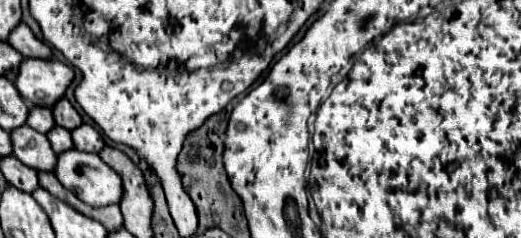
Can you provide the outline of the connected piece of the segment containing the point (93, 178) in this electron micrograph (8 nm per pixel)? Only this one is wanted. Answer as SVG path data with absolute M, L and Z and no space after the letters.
M65 150L61 154L57 154L57 166L55 166L55 174L59 178L59 182L73 190L77 194L77 198L81 198L85 204L91 206L107 206L107 204L119 204L121 200L121 178L115 170L111 170L101 158L99 154L91 154L91 152L81 152L81 150Z

